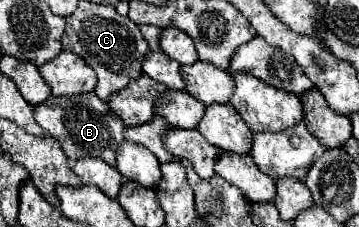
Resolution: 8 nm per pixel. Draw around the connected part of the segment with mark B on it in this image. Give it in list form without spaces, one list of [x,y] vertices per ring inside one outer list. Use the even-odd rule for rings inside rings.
[[[93,91],[73,97],[49,97],[45,103],[35,107],[35,119],[47,131],[47,135],[61,143],[71,161],[81,157],[99,157],[107,165],[115,167],[115,153],[125,141],[123,133],[127,131],[127,125]]]

